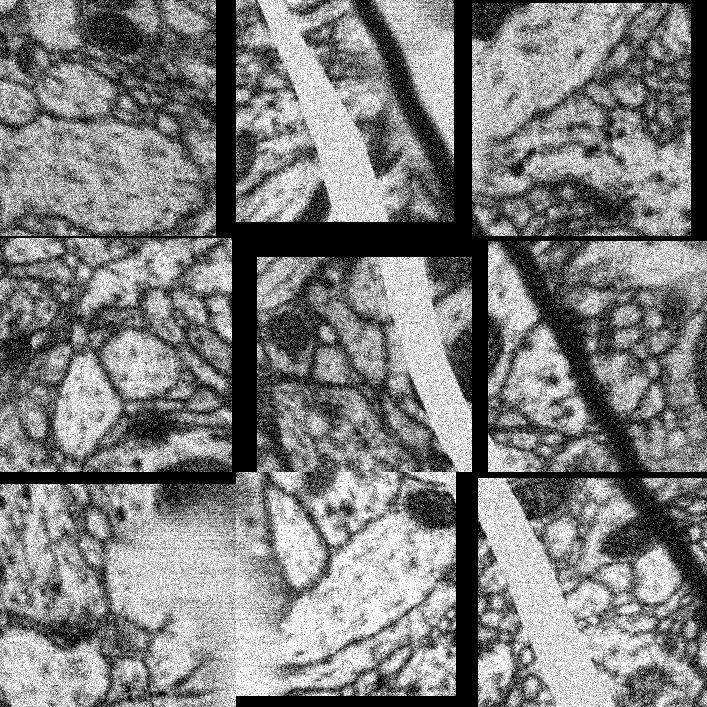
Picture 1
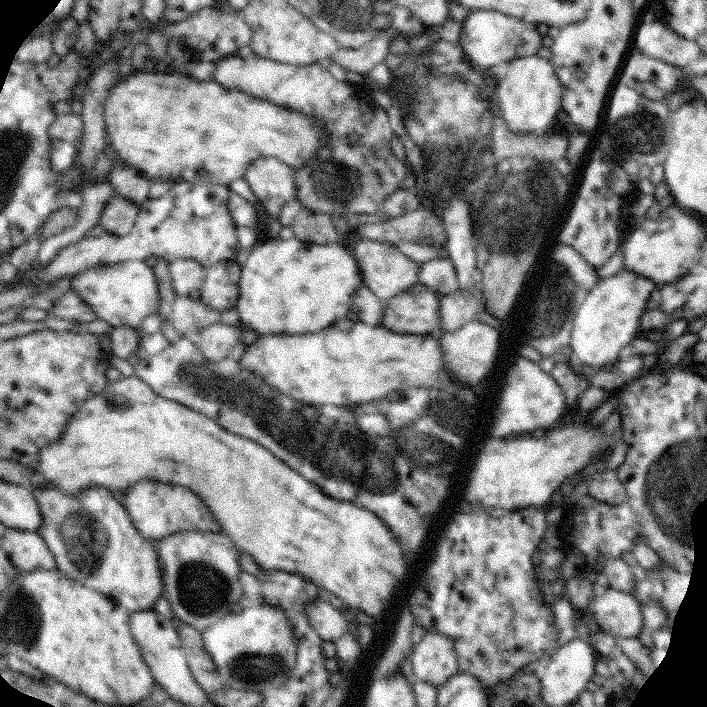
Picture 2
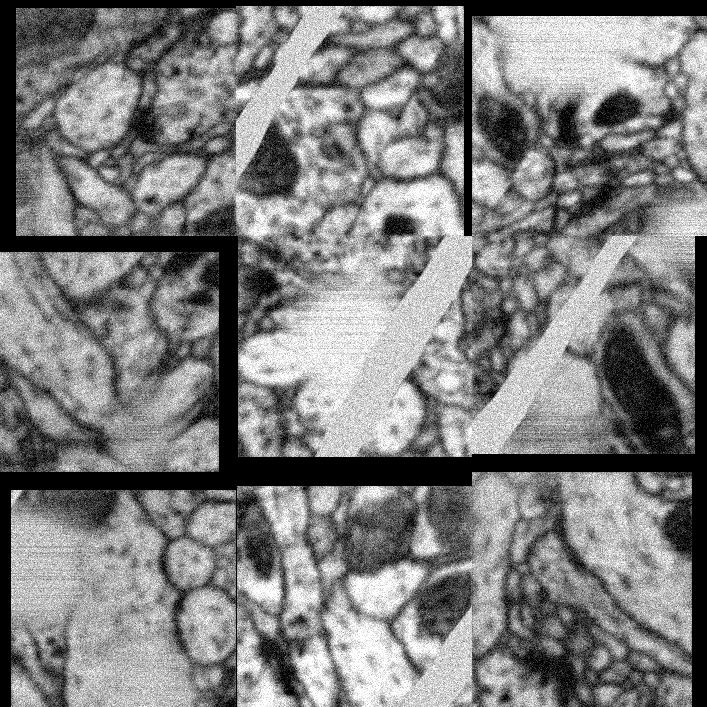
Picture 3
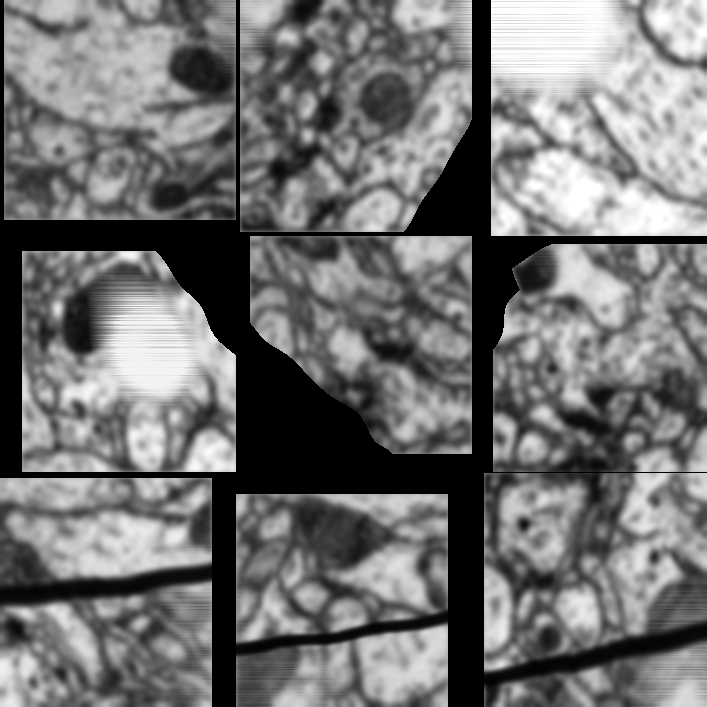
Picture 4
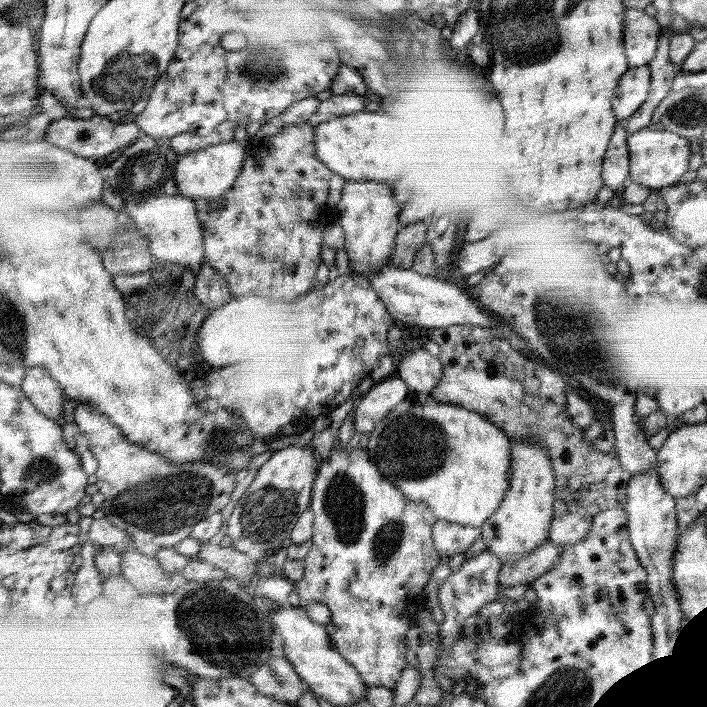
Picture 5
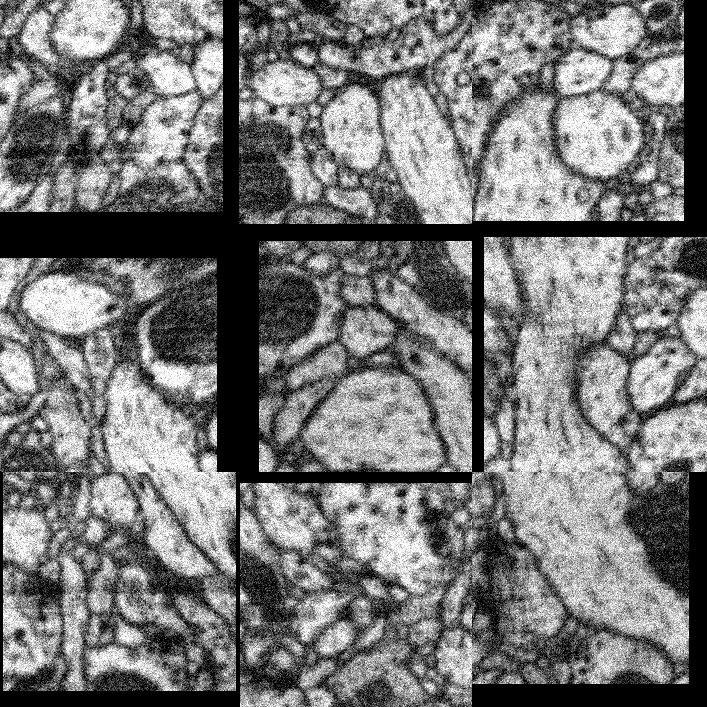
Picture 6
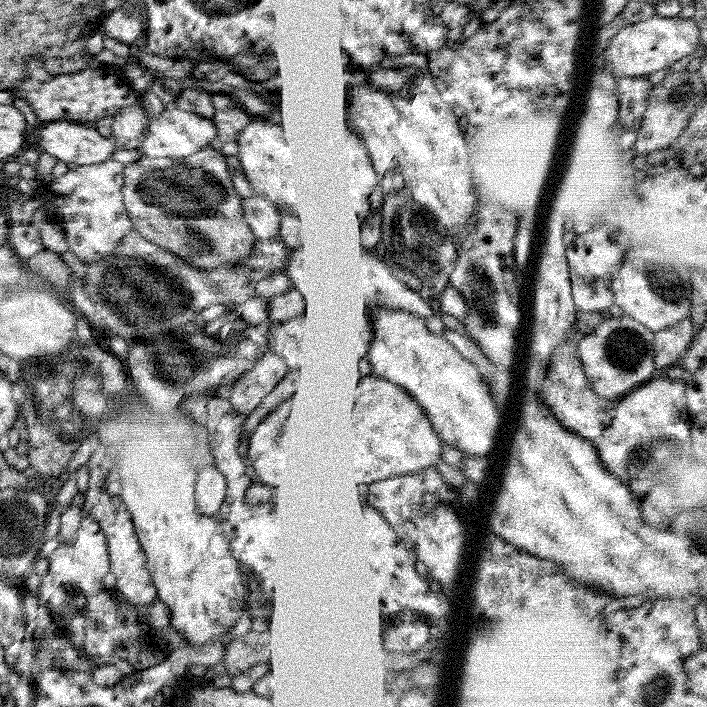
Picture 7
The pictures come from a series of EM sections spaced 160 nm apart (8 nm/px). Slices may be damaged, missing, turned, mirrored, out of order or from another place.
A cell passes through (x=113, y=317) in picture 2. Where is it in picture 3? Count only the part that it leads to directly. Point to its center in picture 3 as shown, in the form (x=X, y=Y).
(x=612, y=96)

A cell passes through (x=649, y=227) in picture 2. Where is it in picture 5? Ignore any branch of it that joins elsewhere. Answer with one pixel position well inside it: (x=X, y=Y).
(x=209, y=172)

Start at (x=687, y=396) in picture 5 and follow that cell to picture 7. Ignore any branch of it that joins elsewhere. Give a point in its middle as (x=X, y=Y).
(x=618, y=358)

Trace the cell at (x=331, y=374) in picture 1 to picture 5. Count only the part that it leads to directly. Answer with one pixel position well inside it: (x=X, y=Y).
(x=420, y=370)

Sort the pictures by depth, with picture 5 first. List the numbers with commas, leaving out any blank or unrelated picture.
5, 1, 3, 4, 6, 7, 2

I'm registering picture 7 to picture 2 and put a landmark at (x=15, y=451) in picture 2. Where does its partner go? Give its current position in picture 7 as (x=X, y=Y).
(x=600, y=565)

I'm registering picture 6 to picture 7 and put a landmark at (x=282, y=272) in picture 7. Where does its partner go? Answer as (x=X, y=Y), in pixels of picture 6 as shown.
(x=334, y=249)

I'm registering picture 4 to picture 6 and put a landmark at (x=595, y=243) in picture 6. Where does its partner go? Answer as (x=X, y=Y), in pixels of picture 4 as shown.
(x=705, y=135)

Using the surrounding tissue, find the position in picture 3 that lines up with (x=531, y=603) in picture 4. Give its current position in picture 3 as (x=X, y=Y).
(x=123, y=141)

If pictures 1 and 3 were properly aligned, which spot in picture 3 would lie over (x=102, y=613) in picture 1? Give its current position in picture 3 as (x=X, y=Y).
(x=165, y=152)

